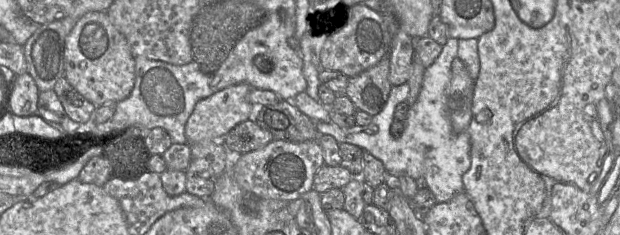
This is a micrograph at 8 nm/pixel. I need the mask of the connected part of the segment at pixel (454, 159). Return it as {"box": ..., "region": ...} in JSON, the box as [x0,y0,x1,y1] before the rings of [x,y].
{"box":[314,38,480,203],"region":[[[448,38],[442,46],[440,55],[424,72],[423,83],[416,102],[410,106],[405,121],[405,129],[400,137],[393,137],[390,132],[396,106],[407,100],[410,87],[408,82],[392,86],[385,107],[374,115],[370,124],[354,125],[342,128],[334,122],[314,121],[319,135],[330,135],[339,144],[356,145],[379,159],[387,172],[398,177],[406,175],[417,180],[423,177],[427,188],[433,193],[438,203],[450,201],[457,194],[464,192],[463,175],[471,166],[471,141],[468,132],[455,133],[449,117],[447,92],[451,81],[451,64],[459,57],[465,64],[470,77],[476,81],[480,72],[478,39]]]}

